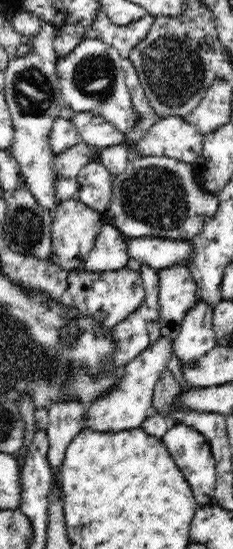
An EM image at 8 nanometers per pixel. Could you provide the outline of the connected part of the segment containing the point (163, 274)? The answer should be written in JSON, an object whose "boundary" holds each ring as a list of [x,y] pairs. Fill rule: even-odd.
{"boundary":[[[172,265],[158,270],[161,335],[175,338],[182,320],[190,308],[196,305],[197,285],[186,265]]]}

